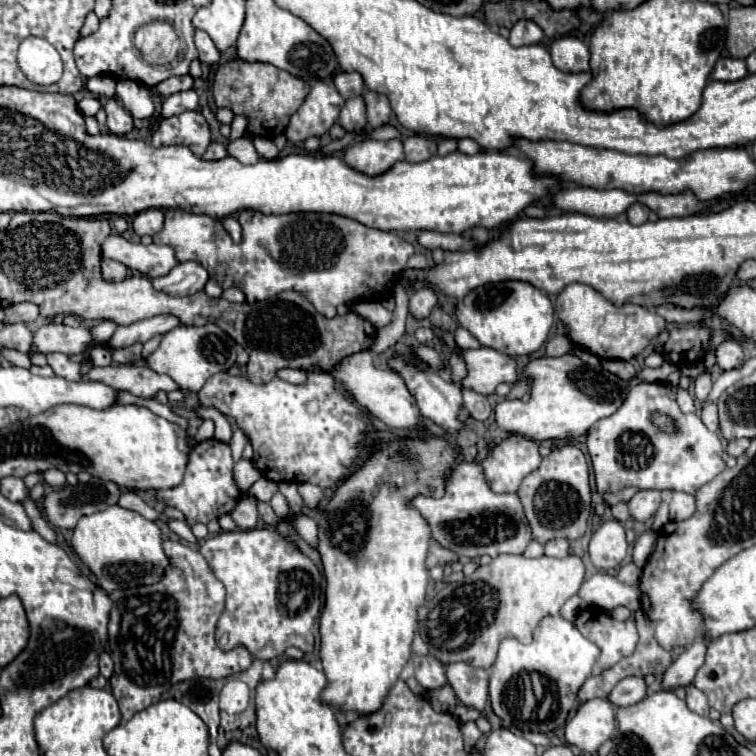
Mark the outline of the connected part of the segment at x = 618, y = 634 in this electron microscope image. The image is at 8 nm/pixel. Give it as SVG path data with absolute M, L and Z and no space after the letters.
M585 609L575 619L575 625L601 649L593 675L617 665L623 657L631 655L637 645L637 629L633 619L615 621L605 611Z

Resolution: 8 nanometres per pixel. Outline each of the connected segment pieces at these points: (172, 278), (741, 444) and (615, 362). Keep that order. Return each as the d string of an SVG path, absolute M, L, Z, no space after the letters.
M185 261L175 265L169 275L165 277L157 277L153 279L153 289L169 293L169 295L193 295L197 291L201 291L205 287L205 283L209 281L207 269L201 263L195 261Z
M733 439L733 441L729 441L729 445L727 445L727 453L729 455L733 455L733 457L739 457L739 455L743 455L743 451L749 447L749 441L747 439Z
M603 359L601 365L603 365L607 371L615 373L617 377L625 379L625 381L631 381L631 379L637 375L635 367L633 367L629 361L621 361L621 359Z

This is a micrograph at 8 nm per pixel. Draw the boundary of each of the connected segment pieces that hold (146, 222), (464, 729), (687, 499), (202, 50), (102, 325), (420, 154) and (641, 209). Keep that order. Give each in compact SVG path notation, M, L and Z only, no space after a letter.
M147 209L135 215L133 219L133 231L143 237L143 235L155 235L163 227L163 213L159 209Z
M469 721L469 723L461 725L461 733L463 733L463 741L465 741L465 751L469 753L469 749L475 745L475 741L481 737L481 731L477 729L477 725L473 721Z
M673 493L669 499L671 521L689 519L695 513L695 495L689 493Z
M195 29L195 47L197 47L201 63L217 63L219 57L221 57L221 53L215 47L213 39L201 29Z
M99 321L97 325L95 325L95 331L93 331L93 337L97 339L97 341L107 341L113 333L117 331L117 323L115 321Z
M409 135L403 141L403 145L405 145L405 159L409 163L427 161L437 153L437 143L431 137L423 137L423 135Z
M633 203L629 209L627 209L627 217L631 223L635 225L641 225L647 221L647 215L649 215L649 207L643 205L643 203Z

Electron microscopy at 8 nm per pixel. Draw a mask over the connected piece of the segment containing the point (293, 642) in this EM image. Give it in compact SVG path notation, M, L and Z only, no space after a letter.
M271 527L231 531L209 537L201 549L215 577L227 589L225 611L217 623L219 649L247 647L253 659L275 659L287 647L313 651L313 625L321 613L321 573L285 535Z

